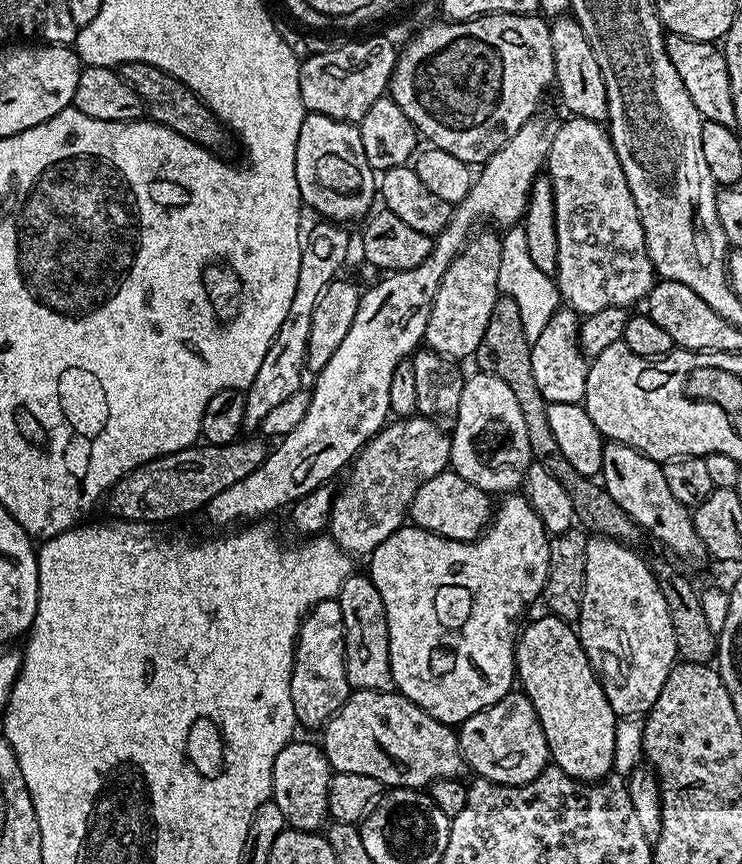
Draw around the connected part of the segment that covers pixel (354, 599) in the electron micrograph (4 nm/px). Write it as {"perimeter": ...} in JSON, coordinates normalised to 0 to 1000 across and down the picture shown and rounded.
{"perimeter":[[[476,664],[461,674],[457,697],[461,701],[464,721],[464,760],[470,797],[527,801],[528,777],[526,775],[526,734],[520,720],[520,706],[515,701],[515,688],[495,664]]]}

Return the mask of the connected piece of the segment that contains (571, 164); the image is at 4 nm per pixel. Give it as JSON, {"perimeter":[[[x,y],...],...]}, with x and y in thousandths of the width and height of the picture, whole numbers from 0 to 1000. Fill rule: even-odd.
{"perimeter":[[[771,134],[760,145],[749,148],[749,154],[744,161],[744,168],[739,175],[736,186],[736,203],[744,208],[747,227],[747,248],[751,259],[751,310],[747,318],[749,332],[755,336],[759,351],[772,360],[780,362],[783,367],[801,366],[807,363],[813,356],[846,356],[869,346],[879,337],[880,329],[887,321],[883,310],[879,309],[873,291],[871,289],[871,271],[865,266],[865,257],[860,248],[860,238],[854,238],[854,225],[849,225],[849,215],[844,211],[844,201],[833,188],[833,178],[827,178],[825,160],[819,156],[814,144],[803,144],[798,139],[791,139],[783,134]]]}

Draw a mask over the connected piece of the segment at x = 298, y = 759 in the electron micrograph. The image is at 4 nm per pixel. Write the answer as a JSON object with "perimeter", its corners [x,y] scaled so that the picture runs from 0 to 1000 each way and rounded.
{"perimeter":[[[395,855],[384,866],[375,868],[367,892],[365,925],[380,938],[384,955],[403,963],[431,963],[438,957],[442,943],[442,916],[447,888],[430,860]]]}

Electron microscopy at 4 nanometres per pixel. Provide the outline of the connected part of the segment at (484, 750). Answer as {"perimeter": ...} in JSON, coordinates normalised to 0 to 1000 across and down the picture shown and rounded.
{"perimeter":[[[691,799],[666,817],[628,831],[619,839],[620,872],[643,899],[668,907],[713,907],[740,888],[739,860],[722,818],[705,800]]]}

